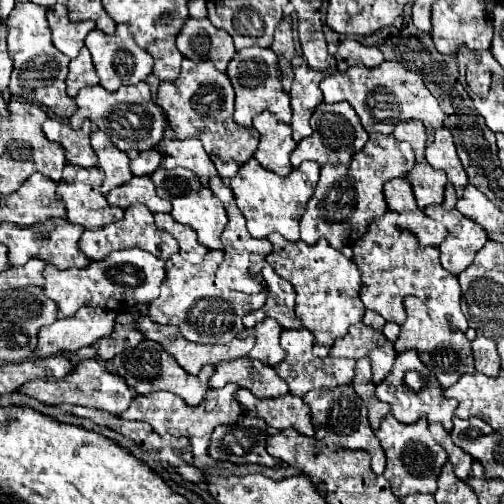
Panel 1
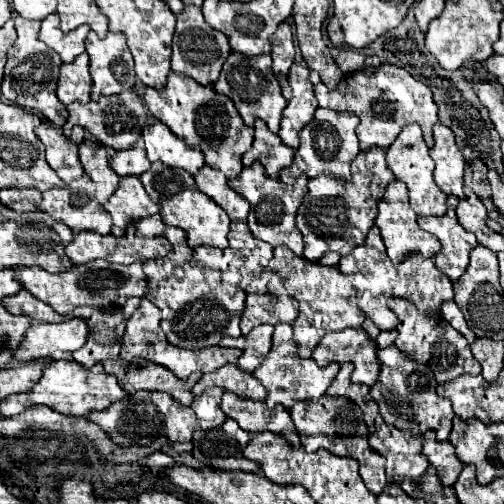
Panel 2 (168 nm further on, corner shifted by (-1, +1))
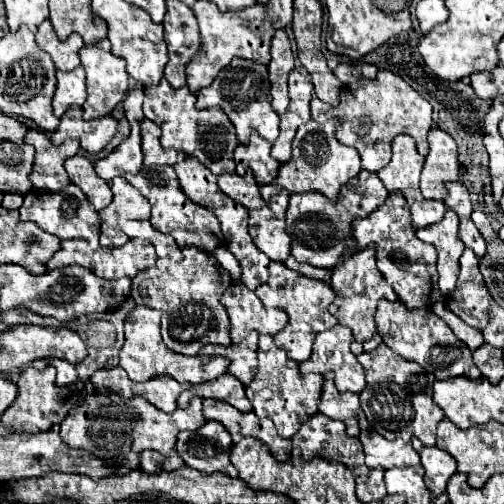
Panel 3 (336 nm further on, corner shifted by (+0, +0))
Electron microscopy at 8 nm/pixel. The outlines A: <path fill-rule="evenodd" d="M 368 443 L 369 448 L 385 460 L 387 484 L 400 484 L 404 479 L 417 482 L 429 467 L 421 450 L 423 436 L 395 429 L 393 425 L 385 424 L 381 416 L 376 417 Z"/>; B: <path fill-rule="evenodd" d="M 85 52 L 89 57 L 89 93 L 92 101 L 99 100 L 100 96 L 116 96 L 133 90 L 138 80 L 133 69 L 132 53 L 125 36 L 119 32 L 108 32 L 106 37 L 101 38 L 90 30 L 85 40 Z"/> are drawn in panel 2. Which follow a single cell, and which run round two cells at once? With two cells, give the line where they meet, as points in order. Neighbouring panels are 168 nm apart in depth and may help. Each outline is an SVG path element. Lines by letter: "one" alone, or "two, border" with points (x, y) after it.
A: one
B: one

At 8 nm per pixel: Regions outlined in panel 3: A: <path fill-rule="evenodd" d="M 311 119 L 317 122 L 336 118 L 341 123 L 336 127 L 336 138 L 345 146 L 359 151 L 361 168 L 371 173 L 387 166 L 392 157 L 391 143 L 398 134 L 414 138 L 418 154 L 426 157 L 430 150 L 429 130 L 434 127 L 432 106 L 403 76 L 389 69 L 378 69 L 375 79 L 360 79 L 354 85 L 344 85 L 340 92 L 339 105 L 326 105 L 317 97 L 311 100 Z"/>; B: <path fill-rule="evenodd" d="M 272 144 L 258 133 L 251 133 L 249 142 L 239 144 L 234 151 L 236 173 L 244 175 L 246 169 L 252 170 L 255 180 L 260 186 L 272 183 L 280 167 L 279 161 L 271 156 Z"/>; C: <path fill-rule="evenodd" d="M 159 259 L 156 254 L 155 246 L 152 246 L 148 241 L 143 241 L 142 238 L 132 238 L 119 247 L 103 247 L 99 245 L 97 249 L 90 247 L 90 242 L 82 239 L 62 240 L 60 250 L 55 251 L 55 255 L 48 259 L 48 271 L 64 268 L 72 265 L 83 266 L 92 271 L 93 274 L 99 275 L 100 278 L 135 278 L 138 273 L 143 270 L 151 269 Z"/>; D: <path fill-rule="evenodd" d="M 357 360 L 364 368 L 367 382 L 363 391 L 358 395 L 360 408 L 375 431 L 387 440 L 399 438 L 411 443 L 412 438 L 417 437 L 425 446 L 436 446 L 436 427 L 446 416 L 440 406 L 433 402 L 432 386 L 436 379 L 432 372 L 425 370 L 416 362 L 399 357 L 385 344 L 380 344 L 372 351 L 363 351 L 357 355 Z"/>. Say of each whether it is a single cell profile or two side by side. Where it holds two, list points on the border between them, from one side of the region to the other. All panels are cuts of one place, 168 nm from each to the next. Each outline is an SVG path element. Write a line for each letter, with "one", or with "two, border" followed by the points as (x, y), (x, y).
A: one
B: one
C: one
D: one

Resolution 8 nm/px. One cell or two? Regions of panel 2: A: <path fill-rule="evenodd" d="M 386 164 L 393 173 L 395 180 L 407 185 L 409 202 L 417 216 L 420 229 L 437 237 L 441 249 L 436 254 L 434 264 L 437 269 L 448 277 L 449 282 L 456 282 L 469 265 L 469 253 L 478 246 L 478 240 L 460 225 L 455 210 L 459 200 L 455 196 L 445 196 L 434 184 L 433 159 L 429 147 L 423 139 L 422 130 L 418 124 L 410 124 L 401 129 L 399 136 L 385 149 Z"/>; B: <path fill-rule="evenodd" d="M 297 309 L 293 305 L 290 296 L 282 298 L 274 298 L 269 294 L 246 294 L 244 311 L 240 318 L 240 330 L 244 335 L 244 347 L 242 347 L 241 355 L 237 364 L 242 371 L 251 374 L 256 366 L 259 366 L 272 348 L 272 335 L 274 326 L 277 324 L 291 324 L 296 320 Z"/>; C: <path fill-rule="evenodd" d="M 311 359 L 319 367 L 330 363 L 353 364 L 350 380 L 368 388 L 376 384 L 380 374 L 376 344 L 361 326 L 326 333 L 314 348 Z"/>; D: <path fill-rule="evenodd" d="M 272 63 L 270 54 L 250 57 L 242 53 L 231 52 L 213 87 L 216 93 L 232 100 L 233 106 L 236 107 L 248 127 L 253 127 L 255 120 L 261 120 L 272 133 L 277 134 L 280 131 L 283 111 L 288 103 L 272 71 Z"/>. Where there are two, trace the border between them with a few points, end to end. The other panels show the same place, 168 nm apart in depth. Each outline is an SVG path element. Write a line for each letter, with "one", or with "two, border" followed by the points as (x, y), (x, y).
A: two, border (447, 196), (446, 210), (442, 216), (431, 215), (419, 216), (417, 218)
B: two, border (273, 326), (267, 323), (258, 323), (245, 336)
C: one
D: one

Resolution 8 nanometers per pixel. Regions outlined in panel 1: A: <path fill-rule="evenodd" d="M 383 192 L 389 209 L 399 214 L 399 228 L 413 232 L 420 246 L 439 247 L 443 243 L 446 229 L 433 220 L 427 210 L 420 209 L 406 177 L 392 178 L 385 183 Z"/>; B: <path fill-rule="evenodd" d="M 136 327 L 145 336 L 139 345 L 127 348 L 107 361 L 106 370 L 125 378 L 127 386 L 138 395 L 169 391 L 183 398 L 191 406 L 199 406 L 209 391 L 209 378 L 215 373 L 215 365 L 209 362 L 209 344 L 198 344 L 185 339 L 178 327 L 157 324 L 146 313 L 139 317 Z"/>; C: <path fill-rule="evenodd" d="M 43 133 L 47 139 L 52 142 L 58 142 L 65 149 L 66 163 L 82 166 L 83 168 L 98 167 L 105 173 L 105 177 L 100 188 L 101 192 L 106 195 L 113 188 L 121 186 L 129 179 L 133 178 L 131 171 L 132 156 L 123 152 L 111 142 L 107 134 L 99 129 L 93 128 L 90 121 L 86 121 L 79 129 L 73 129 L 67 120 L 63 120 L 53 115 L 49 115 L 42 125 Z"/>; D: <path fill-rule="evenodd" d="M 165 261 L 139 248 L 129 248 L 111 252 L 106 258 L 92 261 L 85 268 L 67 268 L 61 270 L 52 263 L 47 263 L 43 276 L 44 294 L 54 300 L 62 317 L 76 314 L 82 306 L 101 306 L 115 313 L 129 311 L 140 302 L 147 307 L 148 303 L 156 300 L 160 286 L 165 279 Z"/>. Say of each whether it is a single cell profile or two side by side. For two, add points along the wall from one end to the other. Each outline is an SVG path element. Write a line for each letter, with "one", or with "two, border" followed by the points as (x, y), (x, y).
A: one
B: two, border (145, 339), (158, 341), (191, 374), (196, 374), (207, 364)
C: two, border (93, 128), (89, 133), (89, 143), (90, 148), (95, 154), (97, 166)
D: one

